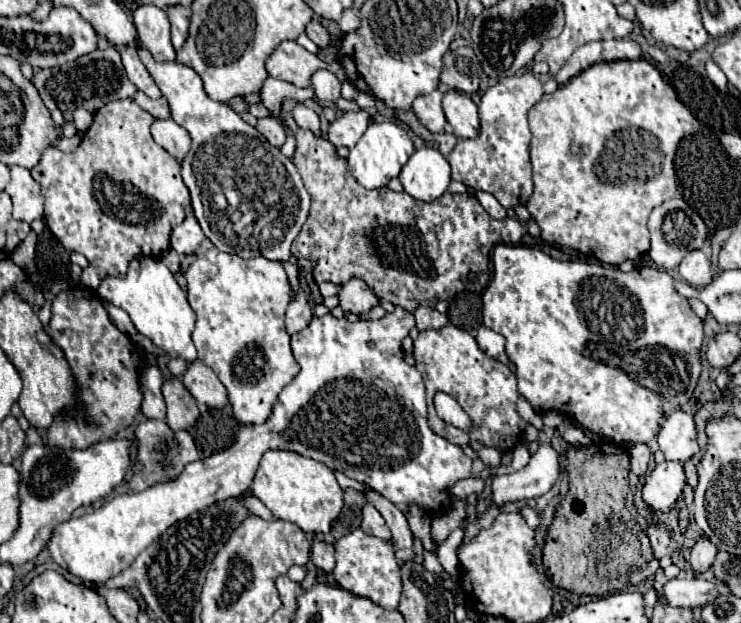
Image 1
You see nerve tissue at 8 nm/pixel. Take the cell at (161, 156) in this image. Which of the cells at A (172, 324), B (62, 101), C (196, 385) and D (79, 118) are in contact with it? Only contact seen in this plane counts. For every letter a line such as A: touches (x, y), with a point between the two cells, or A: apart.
A: touches (128, 266)
B: touches (112, 101)
C: apart
D: touches (90, 124)

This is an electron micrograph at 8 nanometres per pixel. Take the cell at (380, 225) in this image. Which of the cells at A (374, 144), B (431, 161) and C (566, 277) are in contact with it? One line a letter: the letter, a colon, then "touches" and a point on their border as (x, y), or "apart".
A: touches (358, 182)
B: touches (422, 200)
C: touches (491, 260)

